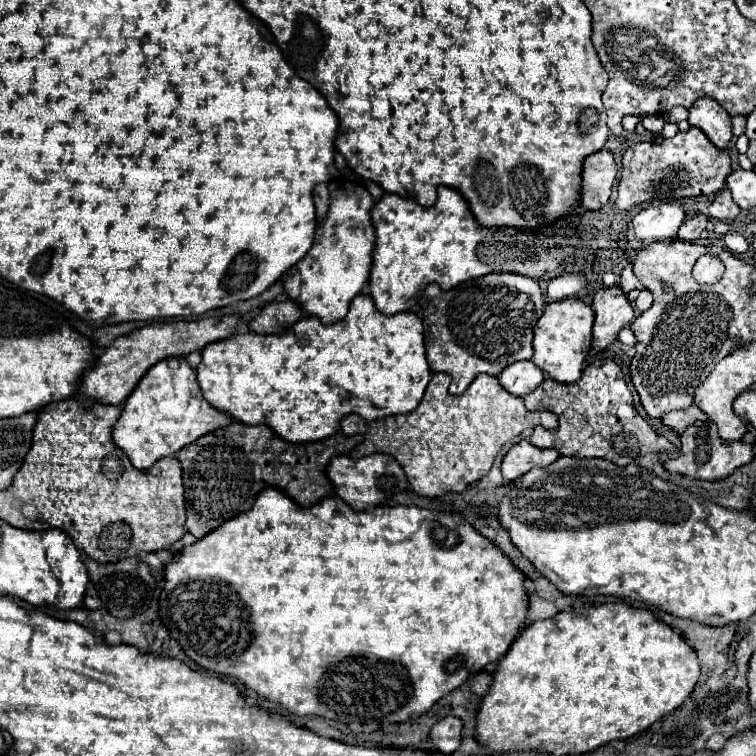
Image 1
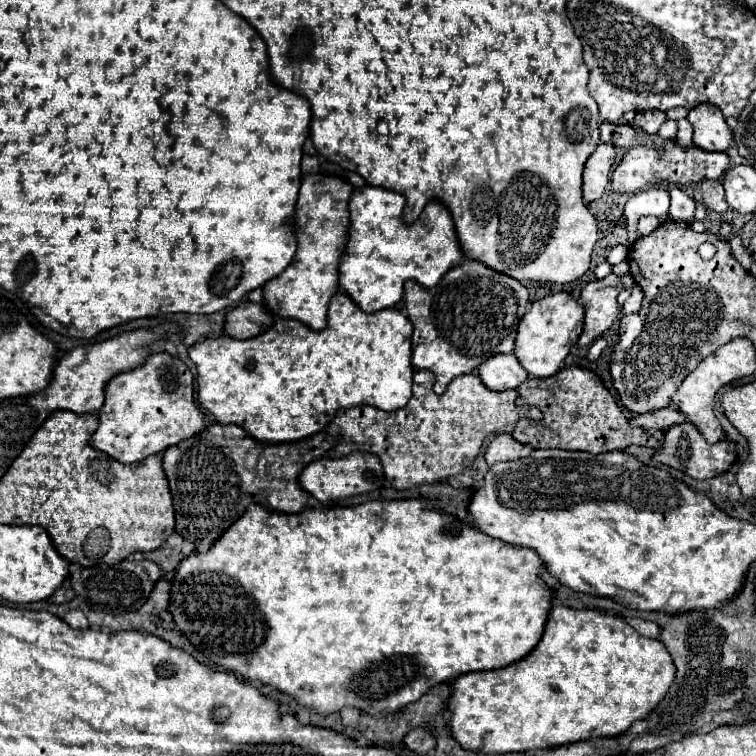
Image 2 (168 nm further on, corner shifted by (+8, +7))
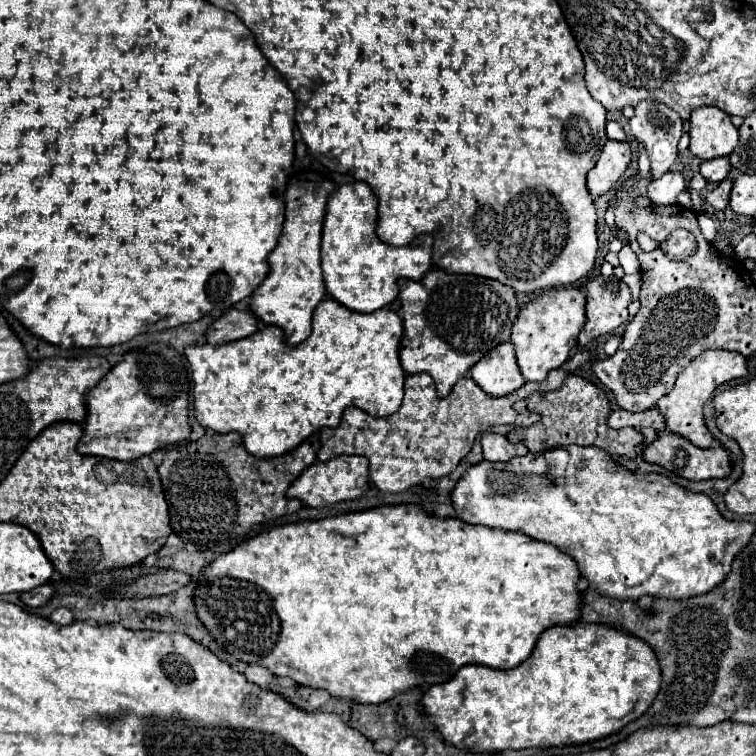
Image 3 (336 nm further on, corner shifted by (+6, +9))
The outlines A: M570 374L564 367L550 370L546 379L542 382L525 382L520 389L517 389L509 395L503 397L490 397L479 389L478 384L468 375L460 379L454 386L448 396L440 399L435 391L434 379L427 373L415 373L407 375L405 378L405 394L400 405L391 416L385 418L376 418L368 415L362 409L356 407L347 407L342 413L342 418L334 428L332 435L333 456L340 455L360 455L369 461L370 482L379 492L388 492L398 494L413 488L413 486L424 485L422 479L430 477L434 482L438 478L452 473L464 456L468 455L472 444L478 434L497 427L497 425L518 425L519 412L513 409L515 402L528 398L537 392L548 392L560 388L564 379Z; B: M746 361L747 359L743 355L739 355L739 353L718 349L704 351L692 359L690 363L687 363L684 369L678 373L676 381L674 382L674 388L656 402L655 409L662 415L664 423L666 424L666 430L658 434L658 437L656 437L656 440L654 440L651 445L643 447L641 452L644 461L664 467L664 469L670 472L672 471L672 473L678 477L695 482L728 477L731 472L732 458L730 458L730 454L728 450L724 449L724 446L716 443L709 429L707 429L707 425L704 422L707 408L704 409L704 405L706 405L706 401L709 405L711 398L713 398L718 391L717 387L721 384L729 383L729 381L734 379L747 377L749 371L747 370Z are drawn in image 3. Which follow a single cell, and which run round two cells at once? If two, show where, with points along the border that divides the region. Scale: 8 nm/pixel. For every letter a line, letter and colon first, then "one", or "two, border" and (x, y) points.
A: one
B: two, border (666, 431), (671, 431), (681, 436), (699, 448), (710, 448), (716, 444)

